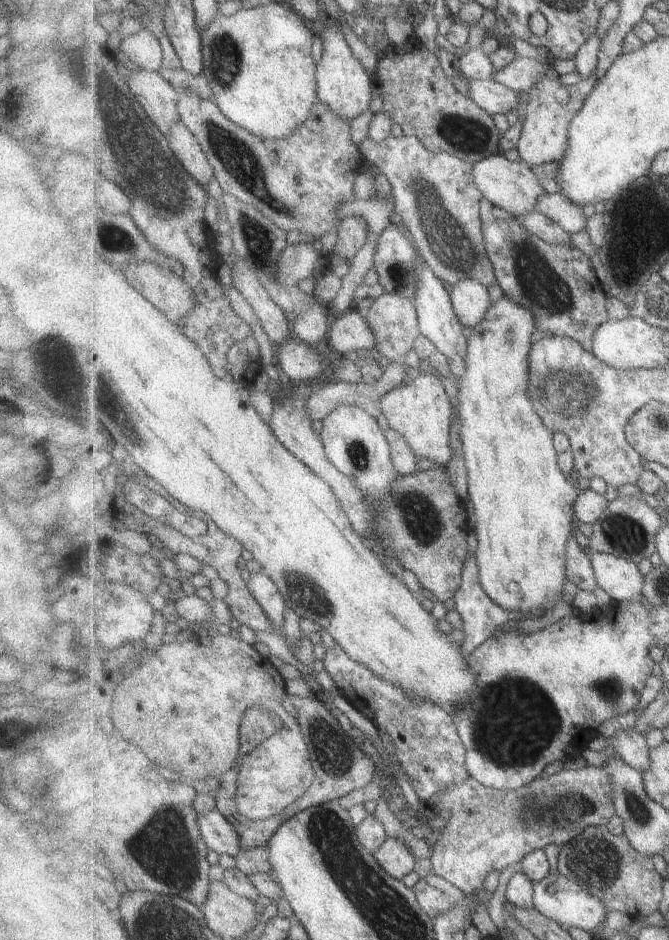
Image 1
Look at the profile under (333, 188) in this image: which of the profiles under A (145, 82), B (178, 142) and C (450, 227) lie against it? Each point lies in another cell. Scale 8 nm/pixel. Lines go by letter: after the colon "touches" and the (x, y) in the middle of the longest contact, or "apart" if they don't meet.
A: touches (177, 106)
B: touches (201, 146)
C: touches (361, 151)

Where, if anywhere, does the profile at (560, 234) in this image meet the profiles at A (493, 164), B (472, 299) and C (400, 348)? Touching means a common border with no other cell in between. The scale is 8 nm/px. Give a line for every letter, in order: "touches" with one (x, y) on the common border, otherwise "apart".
A: touches (528, 212)
B: apart
C: apart

